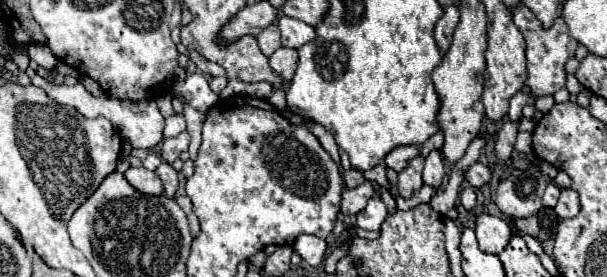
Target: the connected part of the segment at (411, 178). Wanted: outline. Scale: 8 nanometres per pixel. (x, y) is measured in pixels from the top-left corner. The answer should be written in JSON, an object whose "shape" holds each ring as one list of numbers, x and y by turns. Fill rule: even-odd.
{"shape":[[418,155,416,159,410,161,410,165,398,173,398,195,408,199,414,193,420,191,422,187,422,167,424,167,424,157]]}

